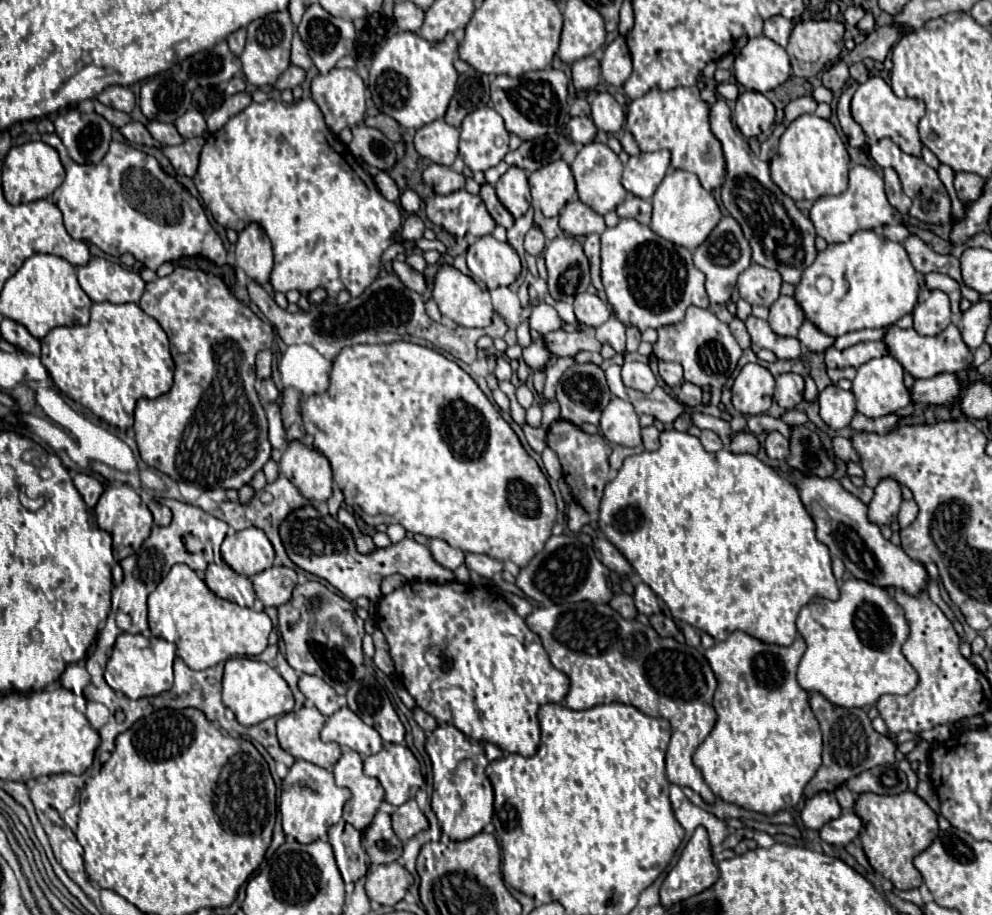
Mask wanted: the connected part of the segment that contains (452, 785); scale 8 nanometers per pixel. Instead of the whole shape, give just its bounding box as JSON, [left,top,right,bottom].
[426,723,494,841]

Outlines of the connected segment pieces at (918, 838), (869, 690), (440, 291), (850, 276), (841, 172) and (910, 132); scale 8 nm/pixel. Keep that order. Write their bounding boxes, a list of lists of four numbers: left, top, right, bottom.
[[854,791,938,889],[796,579,918,707],[432,265,492,327],[796,231,918,337],[770,115,850,201],[852,77,926,155]]

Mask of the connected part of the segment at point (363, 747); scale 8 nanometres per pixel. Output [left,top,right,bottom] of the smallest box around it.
[322,707,382,759]

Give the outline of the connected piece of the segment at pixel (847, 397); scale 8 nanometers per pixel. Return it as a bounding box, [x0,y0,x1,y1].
[818,385,856,429]

